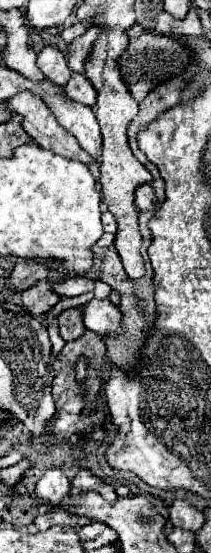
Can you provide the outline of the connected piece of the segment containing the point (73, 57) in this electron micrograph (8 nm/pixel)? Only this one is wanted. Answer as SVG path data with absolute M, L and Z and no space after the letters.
M92 24L92 26L86 30L86 34L82 34L78 40L74 40L74 42L68 46L66 60L68 60L68 66L70 66L72 72L84 72L86 58L90 58L92 44L94 44L94 40L98 38L100 32L102 32L102 28Z

